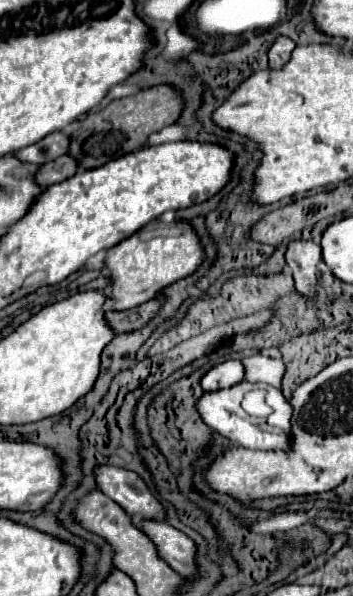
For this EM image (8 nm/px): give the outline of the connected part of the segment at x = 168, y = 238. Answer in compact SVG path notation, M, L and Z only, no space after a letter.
M157 221L145 225L133 237L121 241L121 245L115 245L105 259L105 265L111 269L115 309L133 309L141 303L147 303L149 299L157 297L165 287L193 275L203 261L203 243L197 237L197 231L187 221Z

